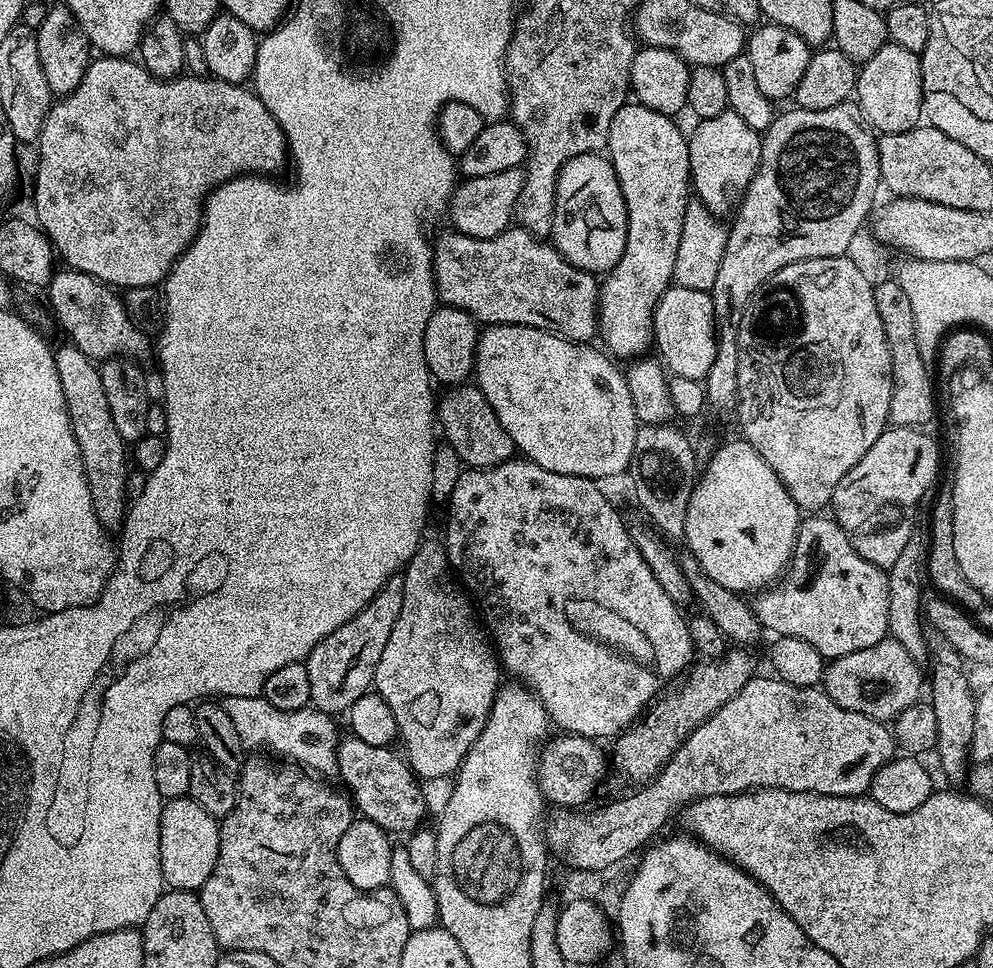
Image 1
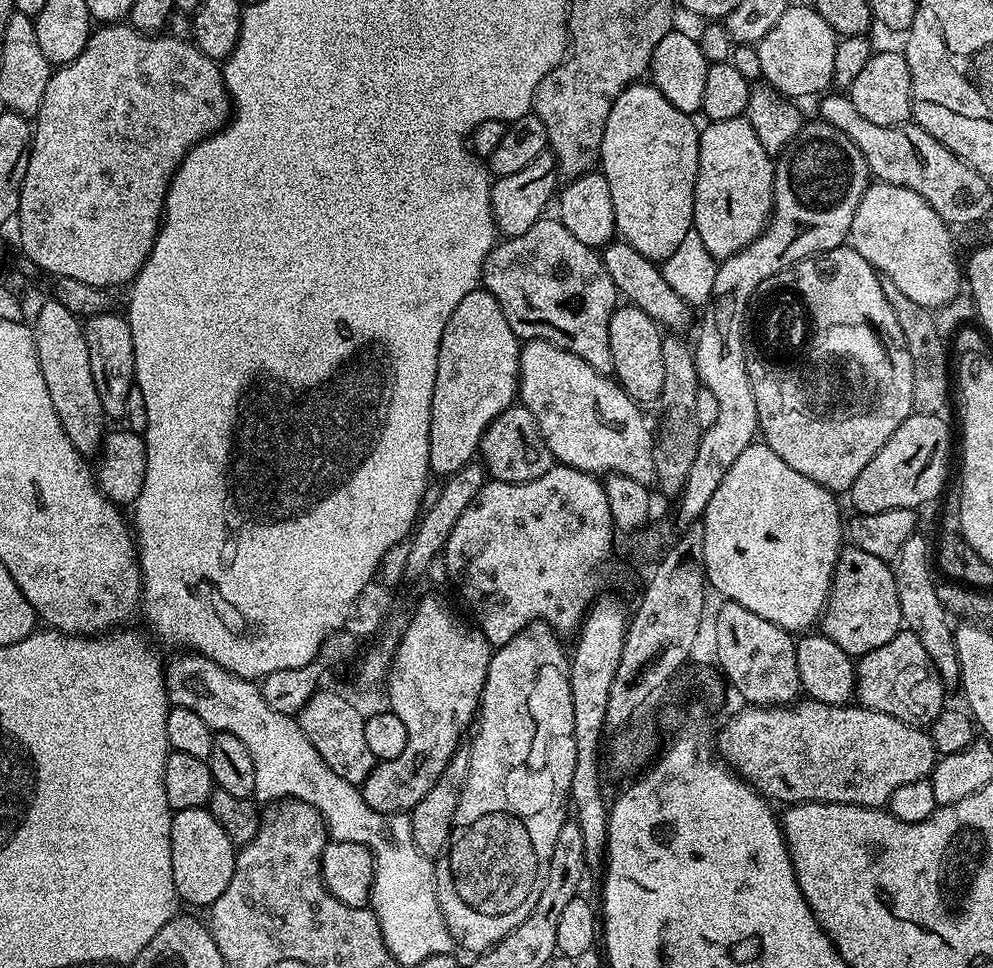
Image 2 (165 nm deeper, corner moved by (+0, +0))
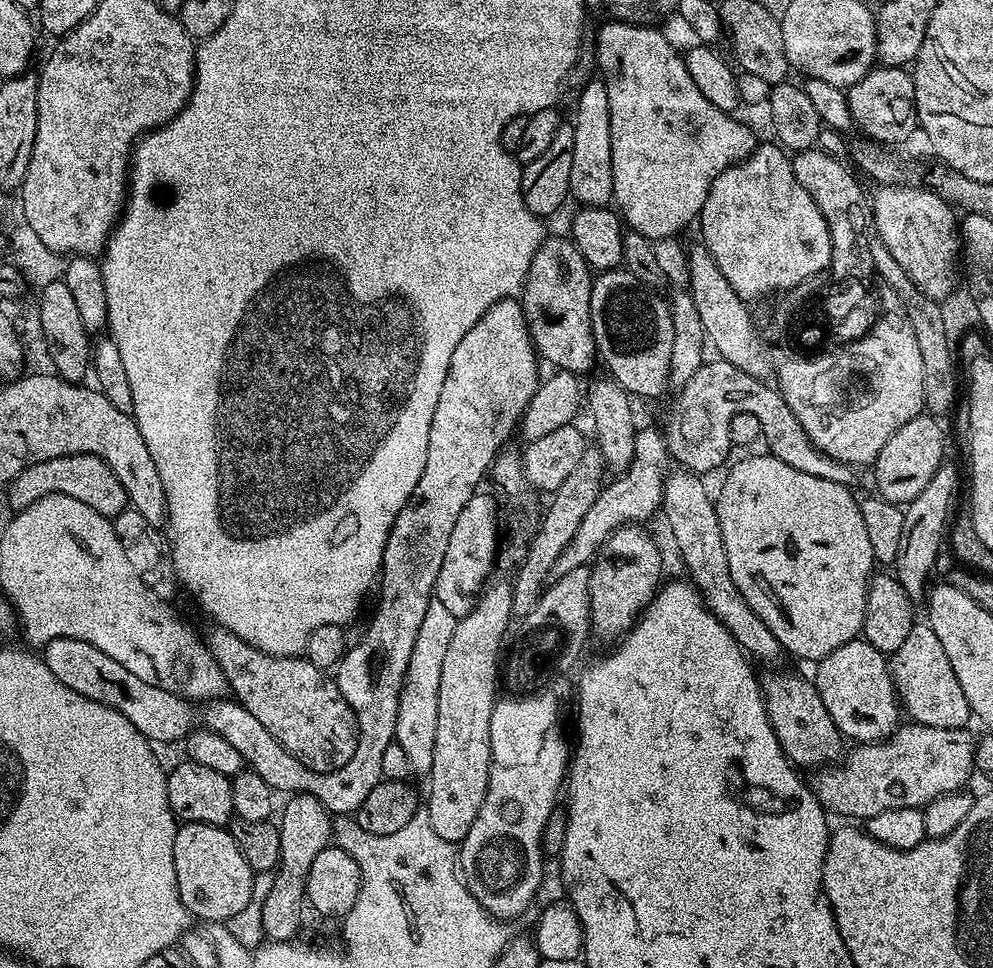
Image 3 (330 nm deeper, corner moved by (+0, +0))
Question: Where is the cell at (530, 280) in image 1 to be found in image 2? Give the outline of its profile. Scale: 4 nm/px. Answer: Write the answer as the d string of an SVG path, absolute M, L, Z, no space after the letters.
M541 218L526 230L526 234L518 234L501 239L484 263L483 287L502 306L502 314L506 314L506 322L510 322L510 330L521 341L545 340L567 352L578 354L594 370L603 376L612 376L614 358L610 358L610 318L618 306L618 293L610 274L606 274L606 266L601 253L595 248L586 246L566 230L566 226L558 218Z

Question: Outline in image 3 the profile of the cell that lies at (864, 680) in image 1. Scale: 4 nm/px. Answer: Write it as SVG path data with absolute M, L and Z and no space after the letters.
M913 623L910 634L906 634L906 642L891 653L888 669L892 675L892 685L896 688L897 701L907 715L908 712L912 715L909 717L915 723L939 728L962 728L969 723L967 720L973 719L966 694L962 694L962 685L950 666L950 658L946 658L942 641L935 636L928 623Z

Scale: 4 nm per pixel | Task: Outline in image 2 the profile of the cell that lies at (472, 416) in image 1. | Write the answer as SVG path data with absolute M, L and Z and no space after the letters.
M513 404L491 423L480 441L478 454L491 479L515 484L540 478L556 462L552 451L545 446L530 410L521 404Z

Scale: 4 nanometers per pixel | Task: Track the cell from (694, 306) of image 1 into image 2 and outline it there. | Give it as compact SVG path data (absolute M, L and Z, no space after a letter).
M623 238L613 239L605 244L602 249L602 259L606 266L606 274L610 274L617 293L627 303L635 304L646 314L650 314L650 318L655 324L659 324L661 329L684 330L680 328L688 324L690 305L682 298L678 298L678 294L674 294L670 286L666 286L663 271L653 261L638 254L638 250L634 250L634 246L630 246Z

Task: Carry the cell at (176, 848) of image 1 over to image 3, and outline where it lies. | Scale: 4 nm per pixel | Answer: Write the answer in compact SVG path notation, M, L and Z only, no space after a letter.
M181 823L174 838L174 874L178 882L178 894L193 917L201 916L204 920L232 920L239 912L246 911L252 900L252 867L246 862L246 858L242 858L242 850L238 850L227 827Z

